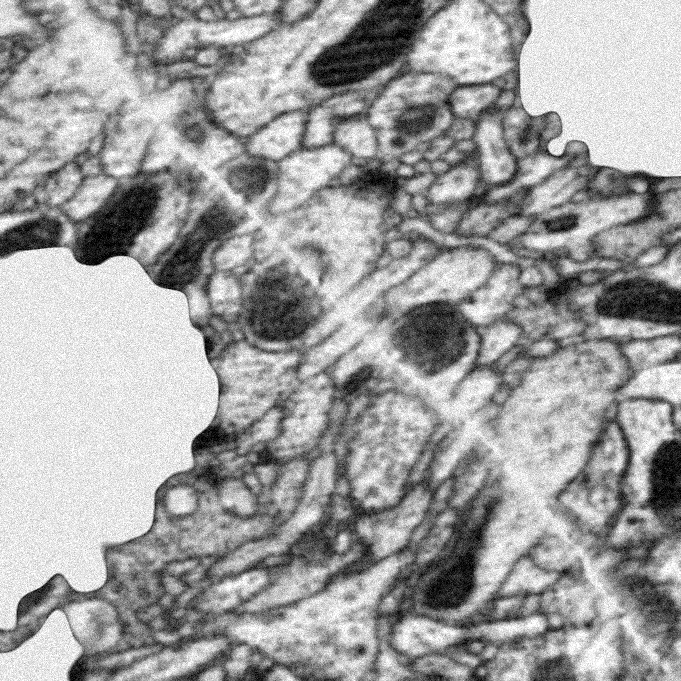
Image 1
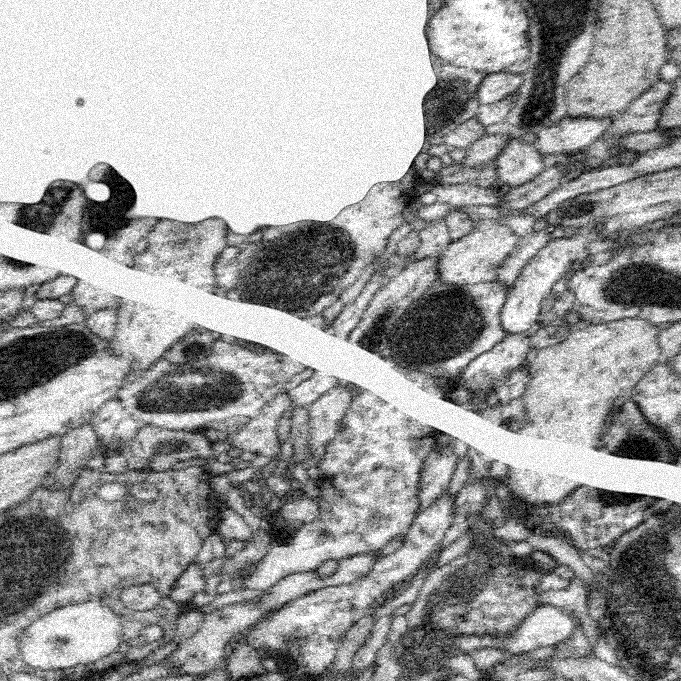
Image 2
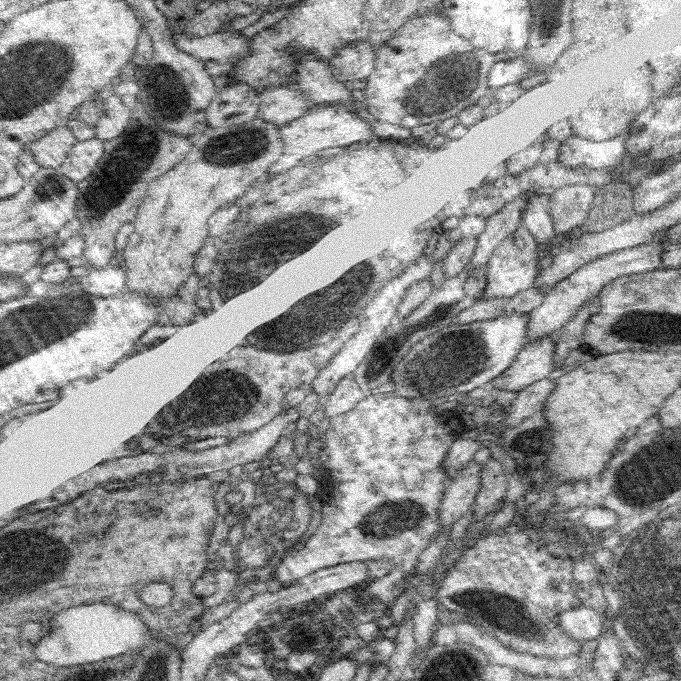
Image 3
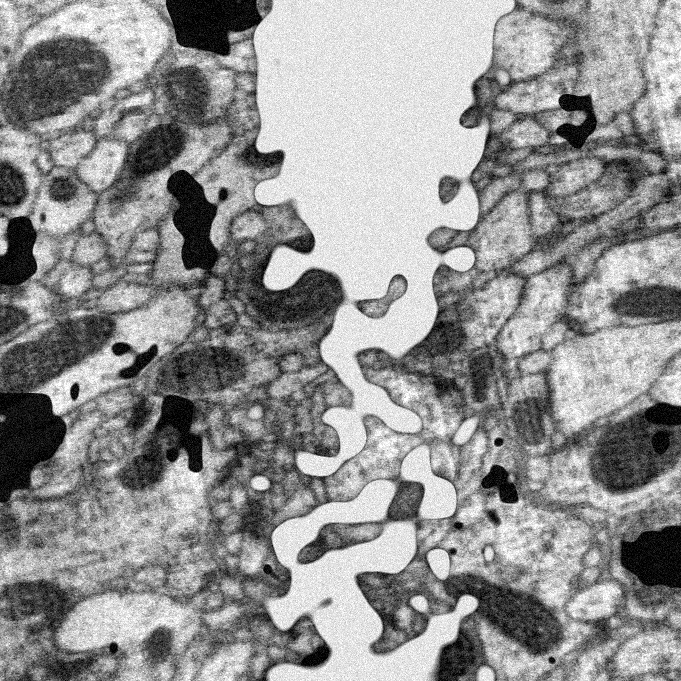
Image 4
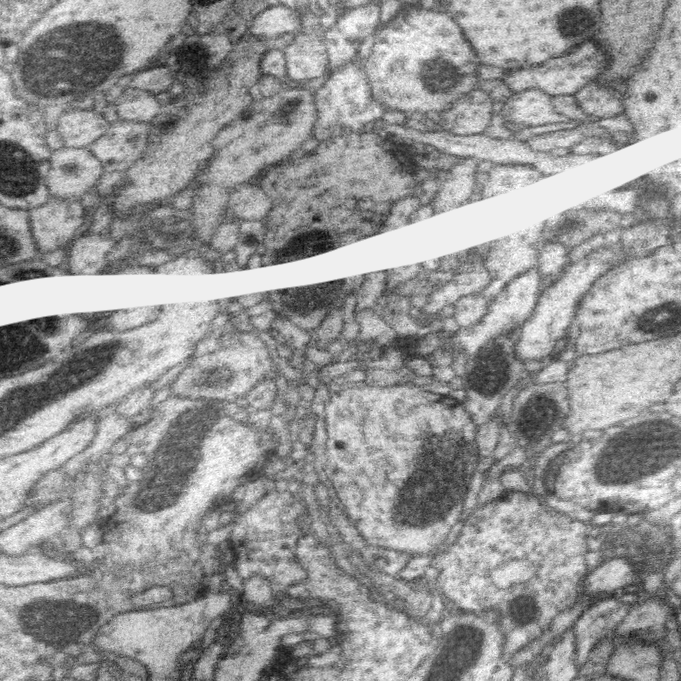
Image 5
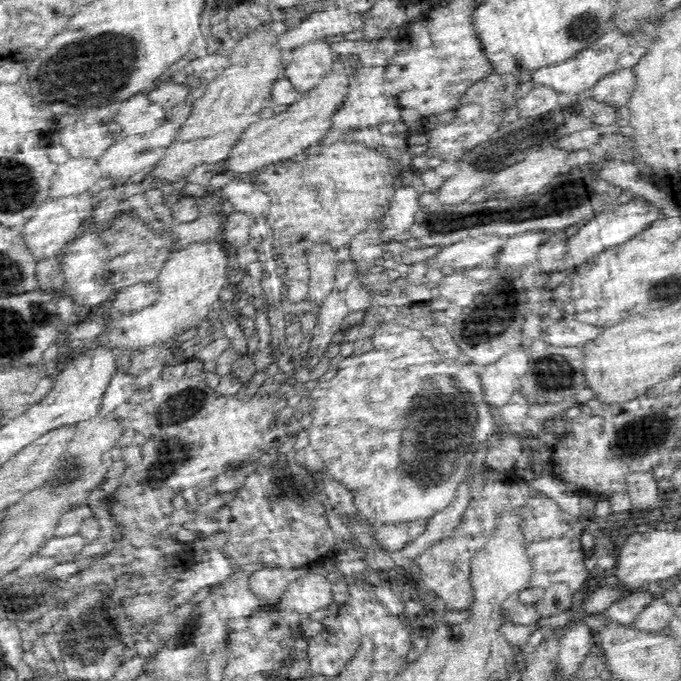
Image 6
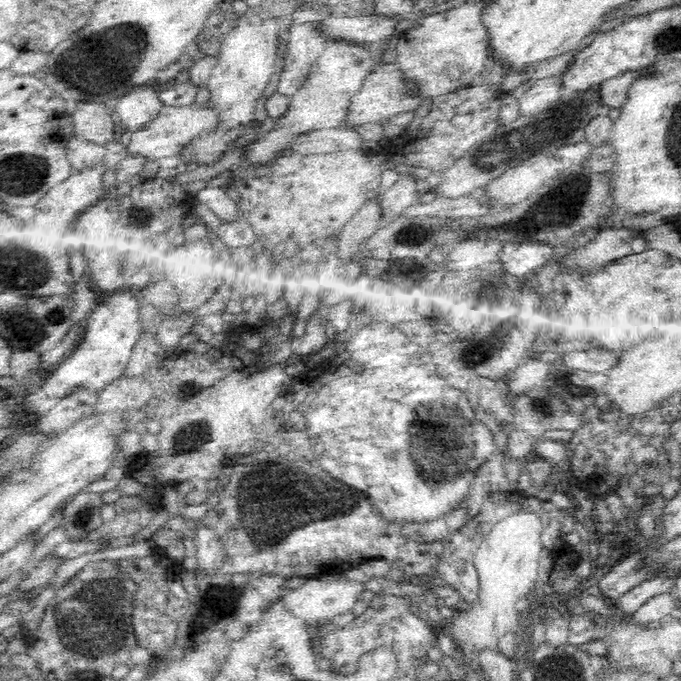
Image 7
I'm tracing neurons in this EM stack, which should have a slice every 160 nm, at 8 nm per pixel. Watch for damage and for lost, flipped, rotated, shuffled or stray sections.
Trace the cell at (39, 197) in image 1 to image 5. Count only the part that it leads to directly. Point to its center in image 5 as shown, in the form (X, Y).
(79, 127)

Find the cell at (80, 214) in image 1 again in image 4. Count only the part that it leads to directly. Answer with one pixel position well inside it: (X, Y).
(105, 167)

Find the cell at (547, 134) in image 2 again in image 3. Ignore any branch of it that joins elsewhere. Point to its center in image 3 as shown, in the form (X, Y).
(576, 150)

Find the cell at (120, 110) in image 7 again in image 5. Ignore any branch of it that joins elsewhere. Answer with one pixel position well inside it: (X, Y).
(132, 106)

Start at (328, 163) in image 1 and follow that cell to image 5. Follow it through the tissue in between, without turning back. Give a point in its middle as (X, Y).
(348, 100)

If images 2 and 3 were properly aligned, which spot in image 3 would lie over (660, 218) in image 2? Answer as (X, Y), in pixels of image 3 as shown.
(657, 269)

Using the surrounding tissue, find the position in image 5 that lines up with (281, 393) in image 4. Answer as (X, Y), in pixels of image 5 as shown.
(291, 401)

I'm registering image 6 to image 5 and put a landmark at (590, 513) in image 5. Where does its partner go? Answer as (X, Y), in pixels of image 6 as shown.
(591, 513)

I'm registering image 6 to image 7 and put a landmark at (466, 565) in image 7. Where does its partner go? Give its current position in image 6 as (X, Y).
(451, 563)

